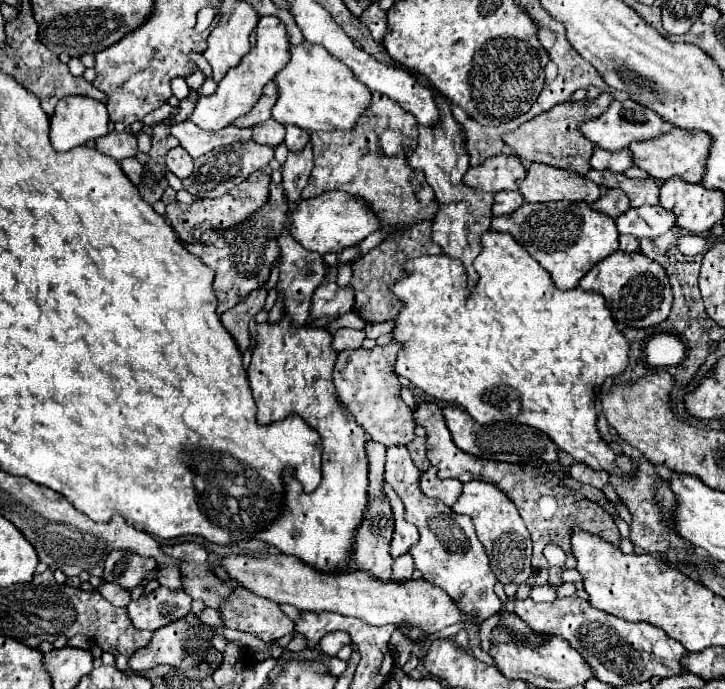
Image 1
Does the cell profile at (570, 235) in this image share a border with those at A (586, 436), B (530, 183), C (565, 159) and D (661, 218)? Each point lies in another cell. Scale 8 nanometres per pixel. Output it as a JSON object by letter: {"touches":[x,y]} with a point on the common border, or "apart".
{"A":{"touches":[534,258]},"B":{"touches":[557,200]},"C":"apart","D":{"touches":[616,227]}}

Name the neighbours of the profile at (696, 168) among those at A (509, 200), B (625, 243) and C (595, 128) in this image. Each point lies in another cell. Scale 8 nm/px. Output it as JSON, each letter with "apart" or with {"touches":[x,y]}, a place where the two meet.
{"A":"apart","B":"apart","C":{"touches":[650,139]}}

